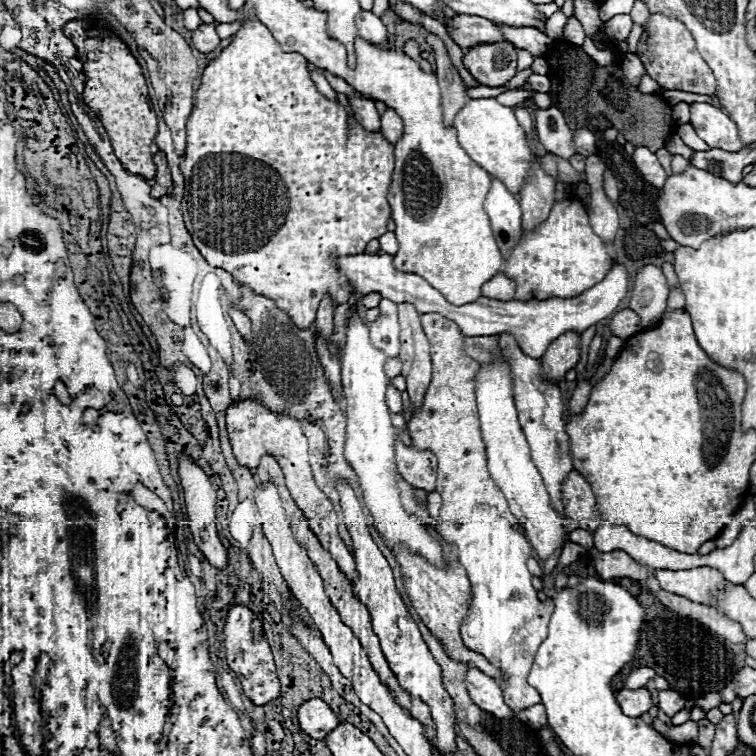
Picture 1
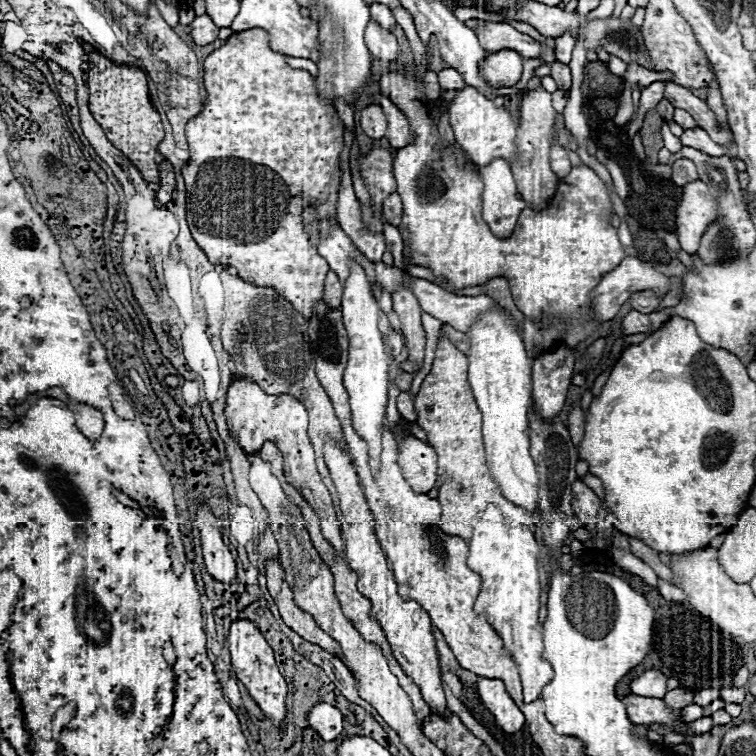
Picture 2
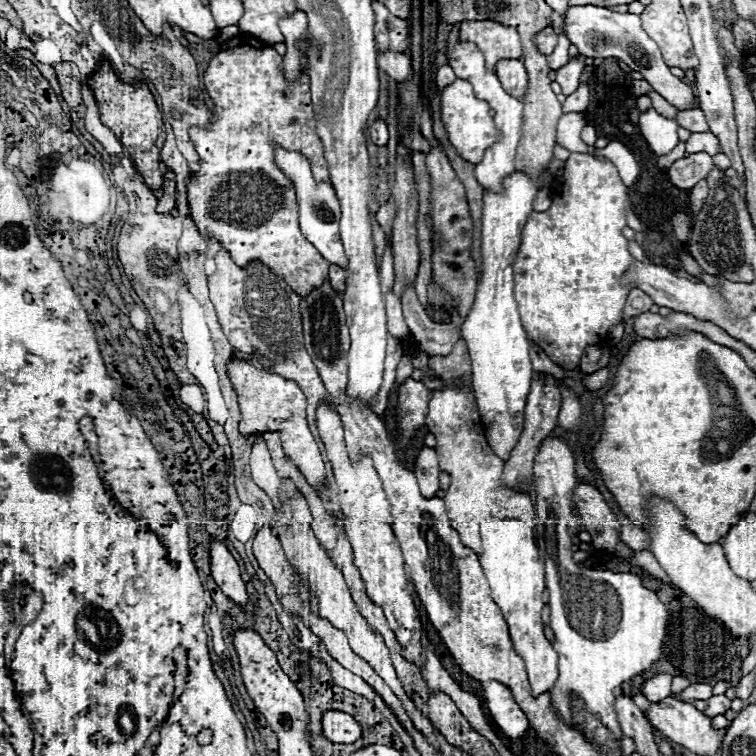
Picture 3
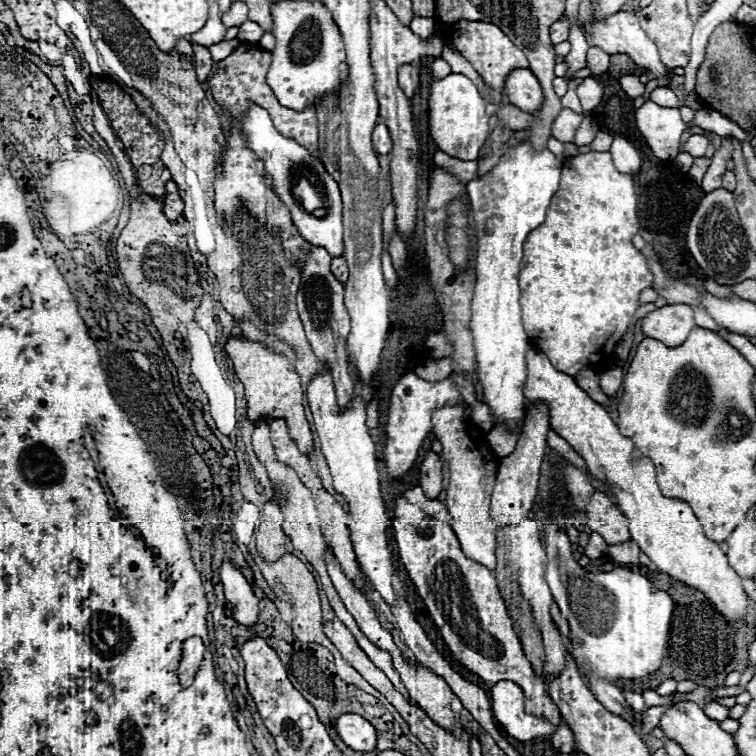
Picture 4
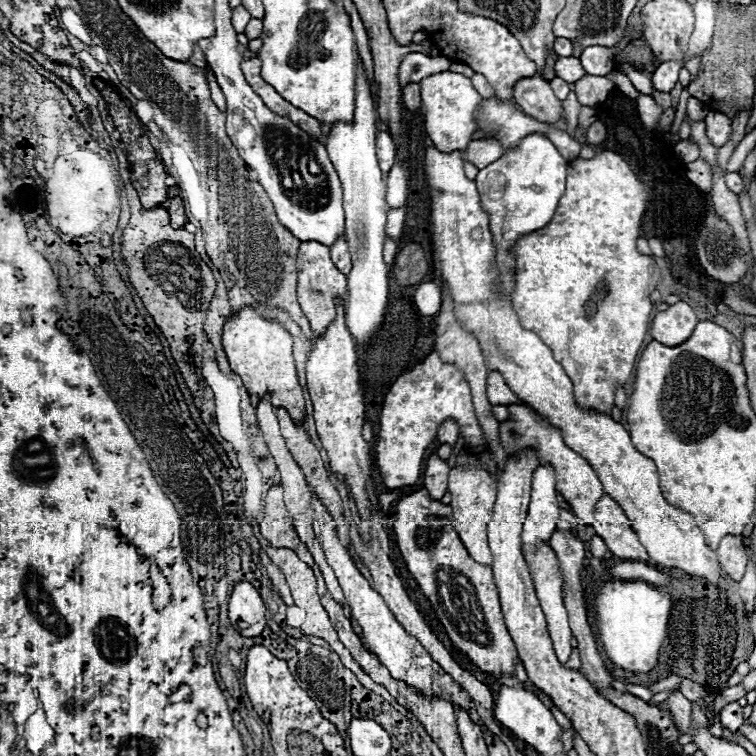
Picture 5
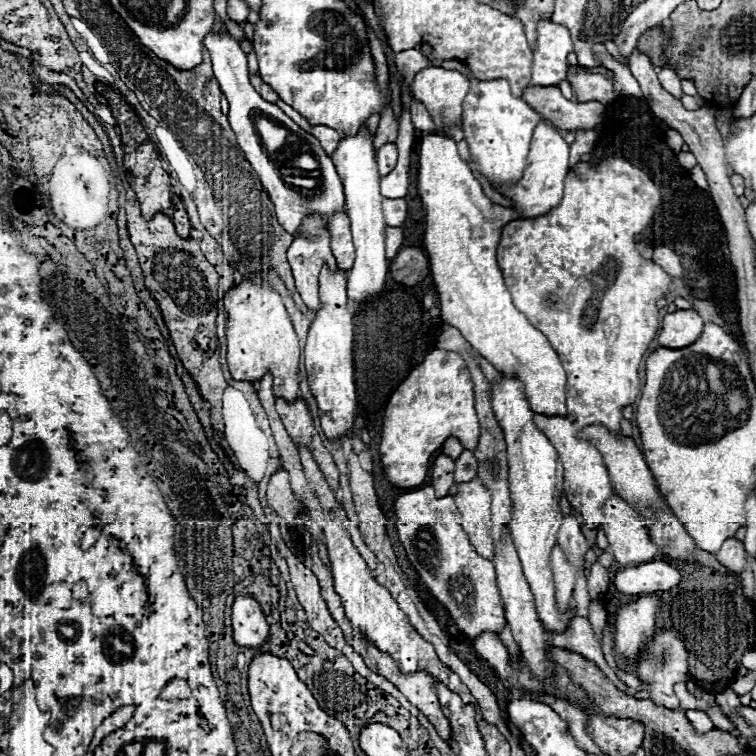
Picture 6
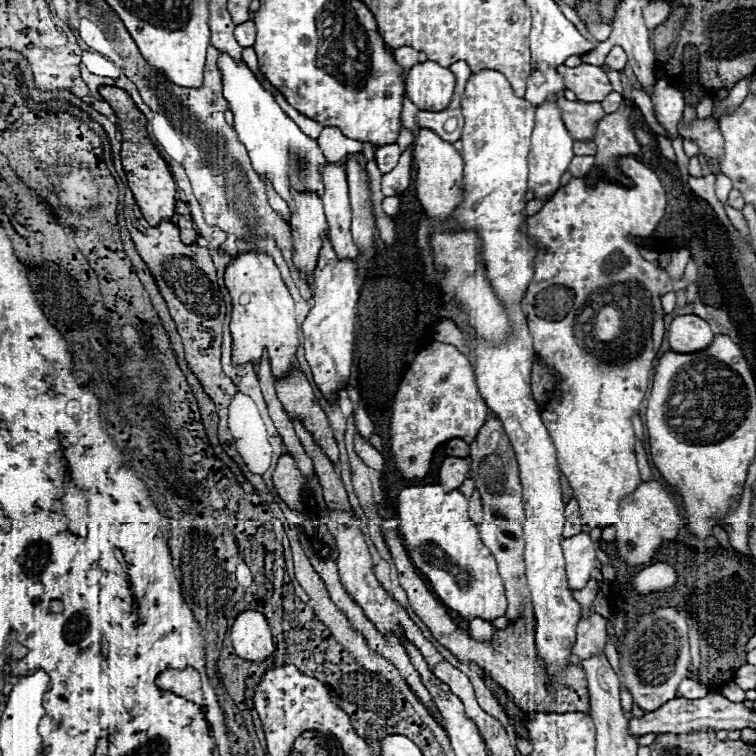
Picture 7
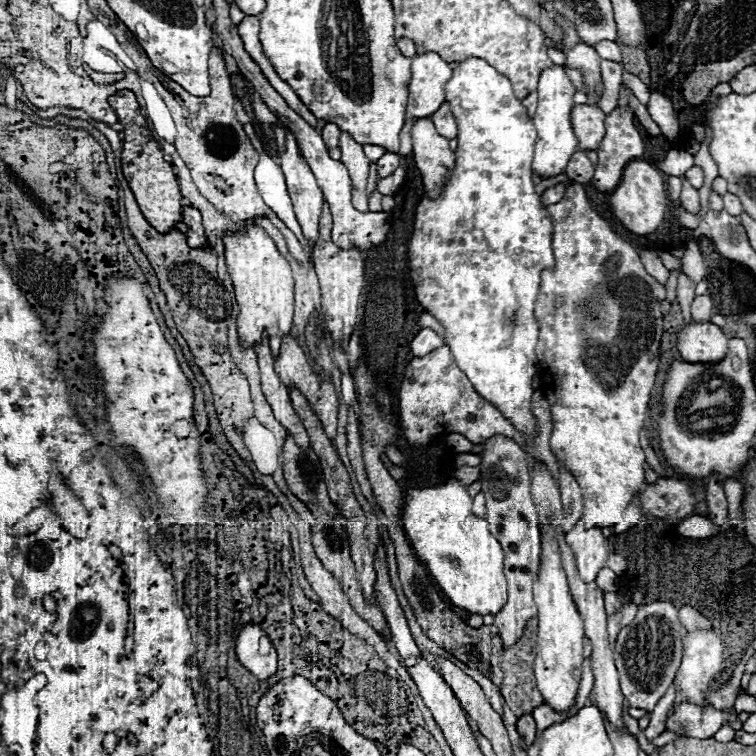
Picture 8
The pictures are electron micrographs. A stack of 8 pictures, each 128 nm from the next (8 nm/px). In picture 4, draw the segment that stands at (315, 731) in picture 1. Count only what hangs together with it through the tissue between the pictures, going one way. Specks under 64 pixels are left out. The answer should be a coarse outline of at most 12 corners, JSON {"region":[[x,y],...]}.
{"region":[[342,714],[336,732],[356,752],[376,750],[376,730]]}

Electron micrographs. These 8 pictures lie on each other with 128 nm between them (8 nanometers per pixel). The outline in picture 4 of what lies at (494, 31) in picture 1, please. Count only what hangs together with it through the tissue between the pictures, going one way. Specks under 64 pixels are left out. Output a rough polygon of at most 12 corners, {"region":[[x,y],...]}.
{"region":[[554,22],[550,26],[552,44],[564,42],[568,38],[570,22]]}

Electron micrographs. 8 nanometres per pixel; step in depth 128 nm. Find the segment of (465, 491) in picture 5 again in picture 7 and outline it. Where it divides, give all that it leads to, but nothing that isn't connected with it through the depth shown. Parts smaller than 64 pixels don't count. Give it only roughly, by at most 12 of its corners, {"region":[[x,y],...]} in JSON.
{"region":[[478,490],[468,498],[468,518],[474,524],[484,516]]}

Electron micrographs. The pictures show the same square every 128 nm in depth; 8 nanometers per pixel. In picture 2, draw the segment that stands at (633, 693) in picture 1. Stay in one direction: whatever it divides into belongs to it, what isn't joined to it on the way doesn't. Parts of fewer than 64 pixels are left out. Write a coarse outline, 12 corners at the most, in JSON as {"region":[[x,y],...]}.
{"region":[[630,694],[622,700],[634,724],[674,724],[680,712],[664,700]]}

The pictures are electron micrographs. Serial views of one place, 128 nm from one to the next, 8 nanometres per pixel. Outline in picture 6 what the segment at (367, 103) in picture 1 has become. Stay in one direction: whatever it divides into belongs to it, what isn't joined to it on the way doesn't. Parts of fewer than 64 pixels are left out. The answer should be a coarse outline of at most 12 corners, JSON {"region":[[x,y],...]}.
{"region":[[396,144],[378,150],[380,174],[386,176],[396,166]]}

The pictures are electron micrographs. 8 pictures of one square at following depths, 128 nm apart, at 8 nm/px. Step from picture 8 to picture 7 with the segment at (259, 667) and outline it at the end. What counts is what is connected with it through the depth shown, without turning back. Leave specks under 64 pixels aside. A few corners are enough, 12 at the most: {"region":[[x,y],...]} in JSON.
{"region":[[238,612],[230,634],[240,658],[262,662],[274,652],[268,622]]}

